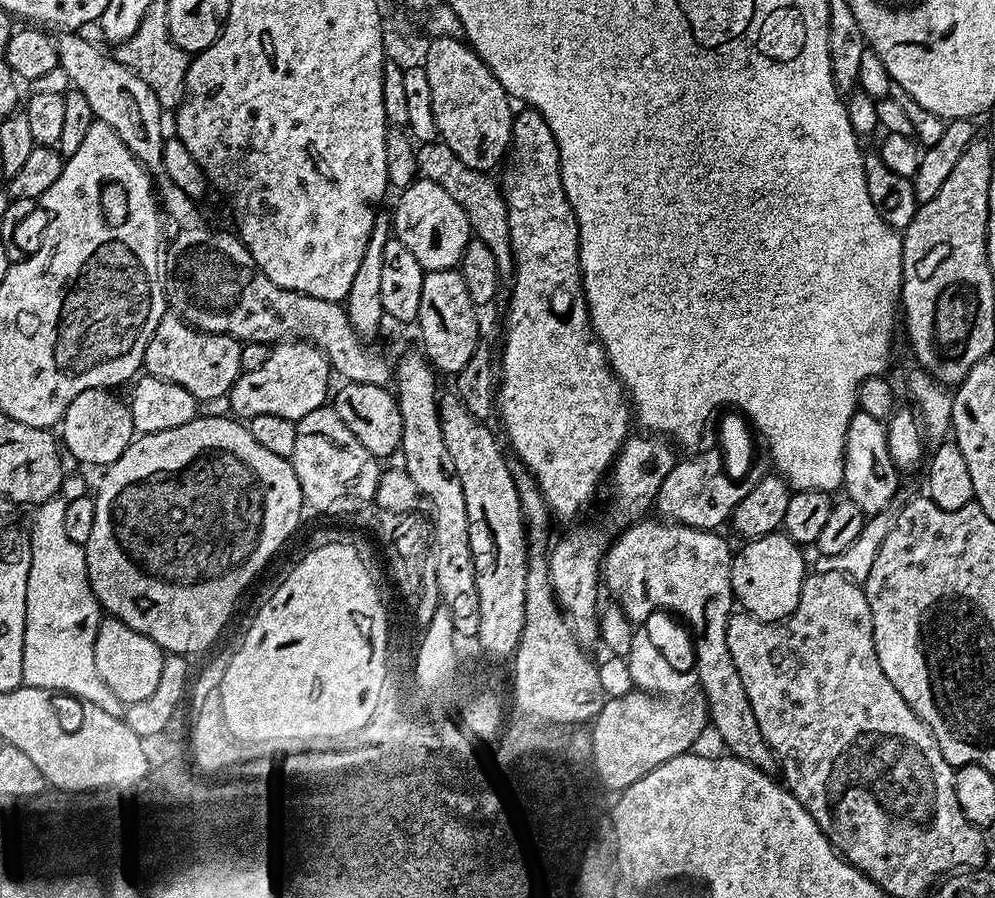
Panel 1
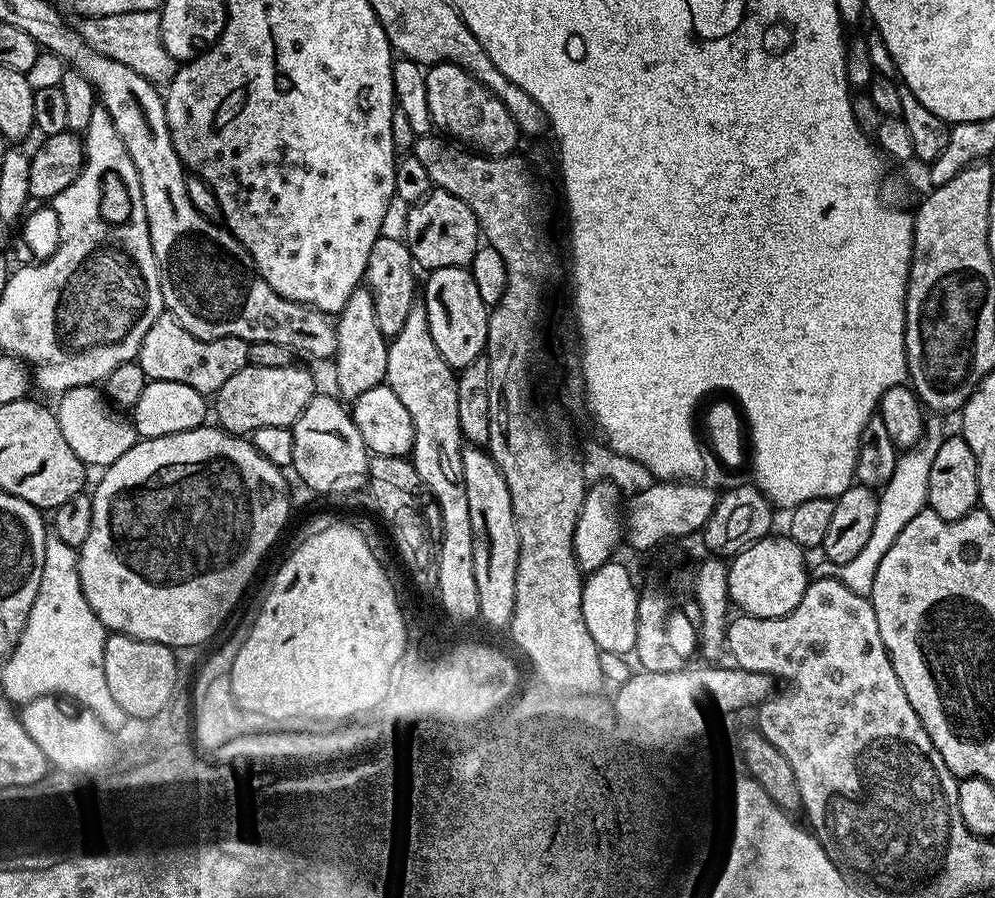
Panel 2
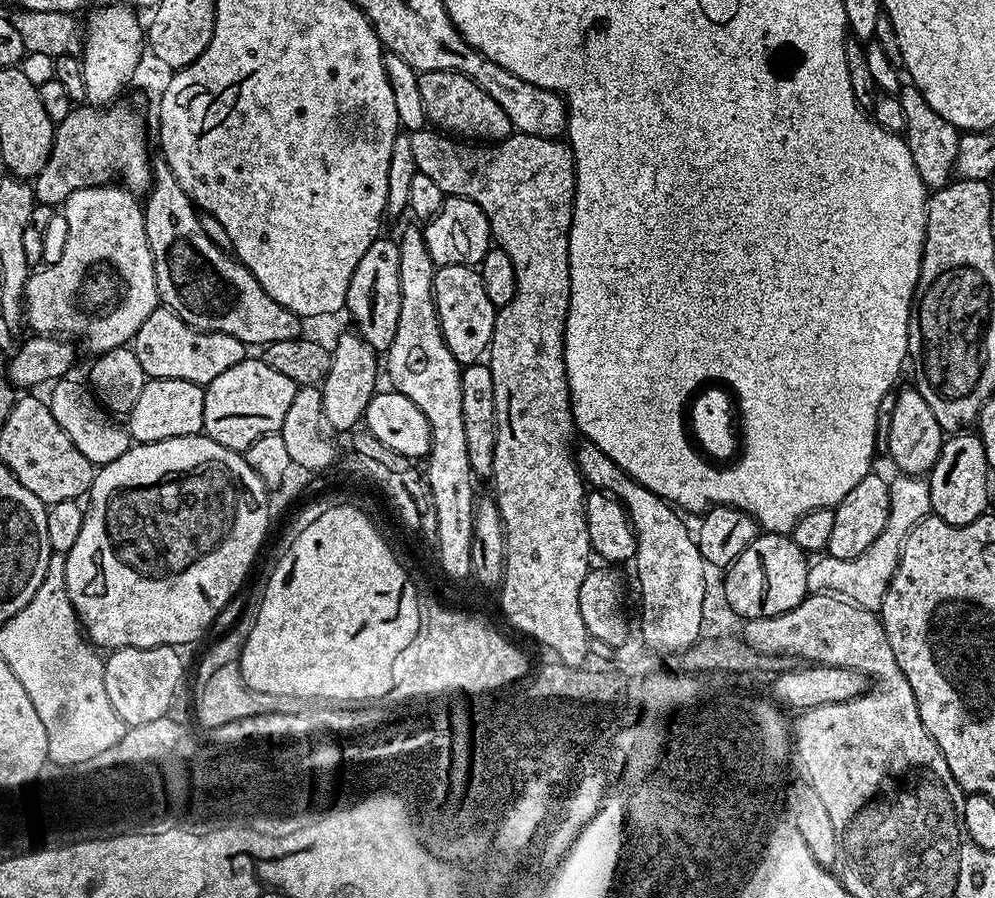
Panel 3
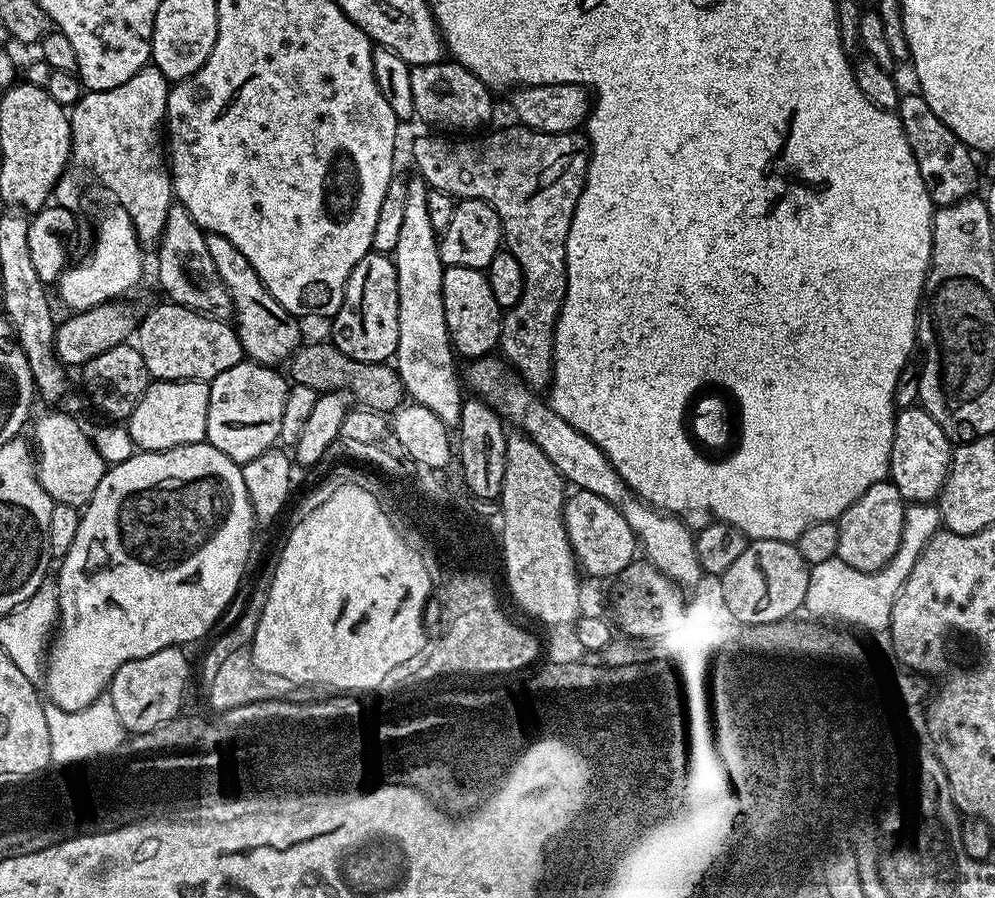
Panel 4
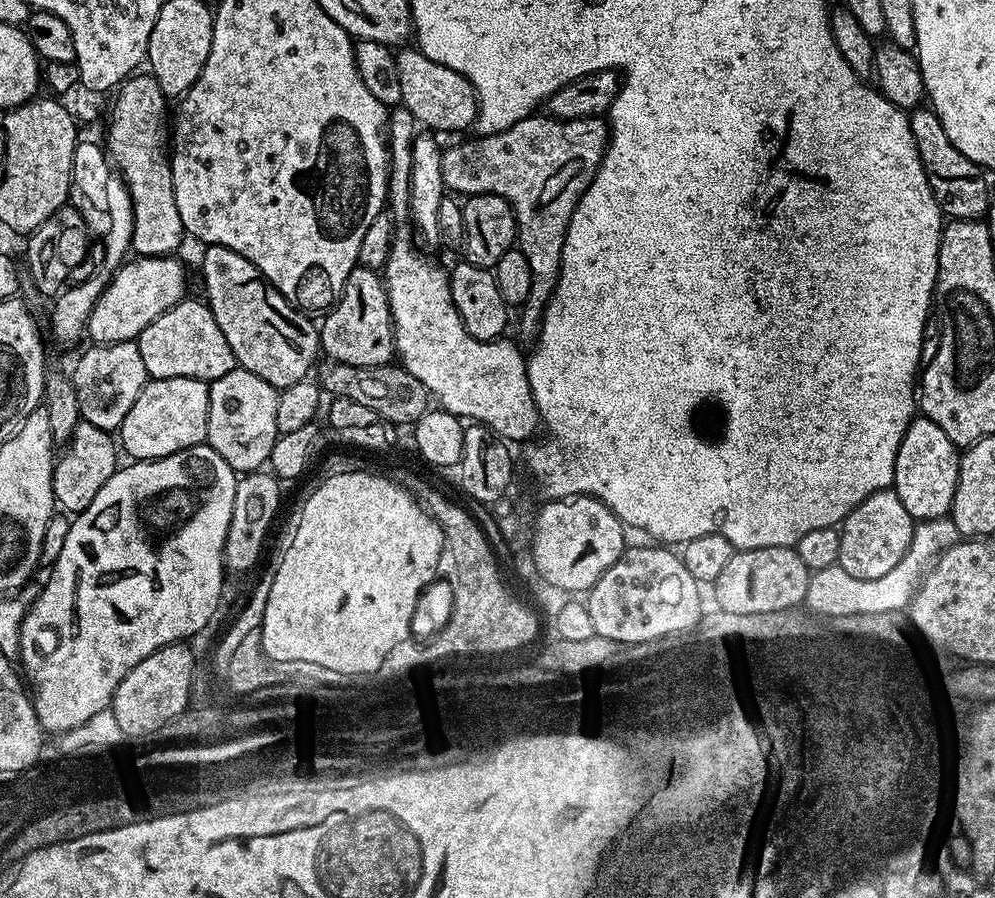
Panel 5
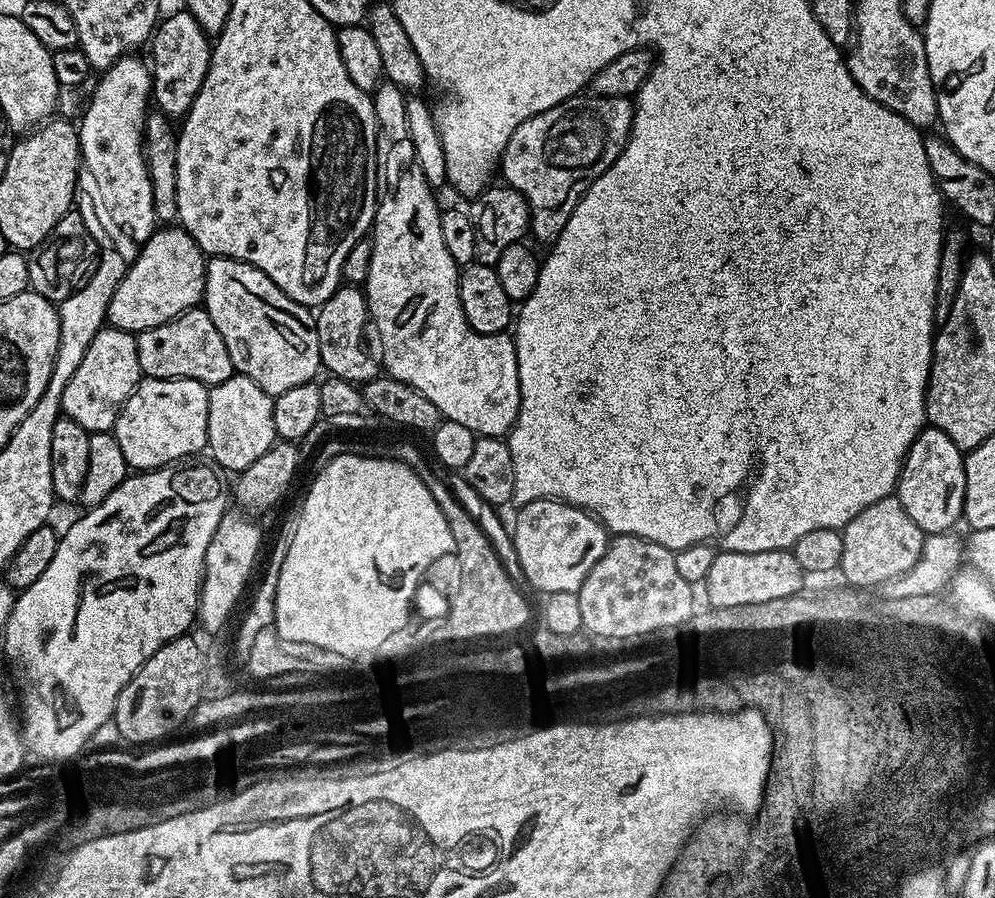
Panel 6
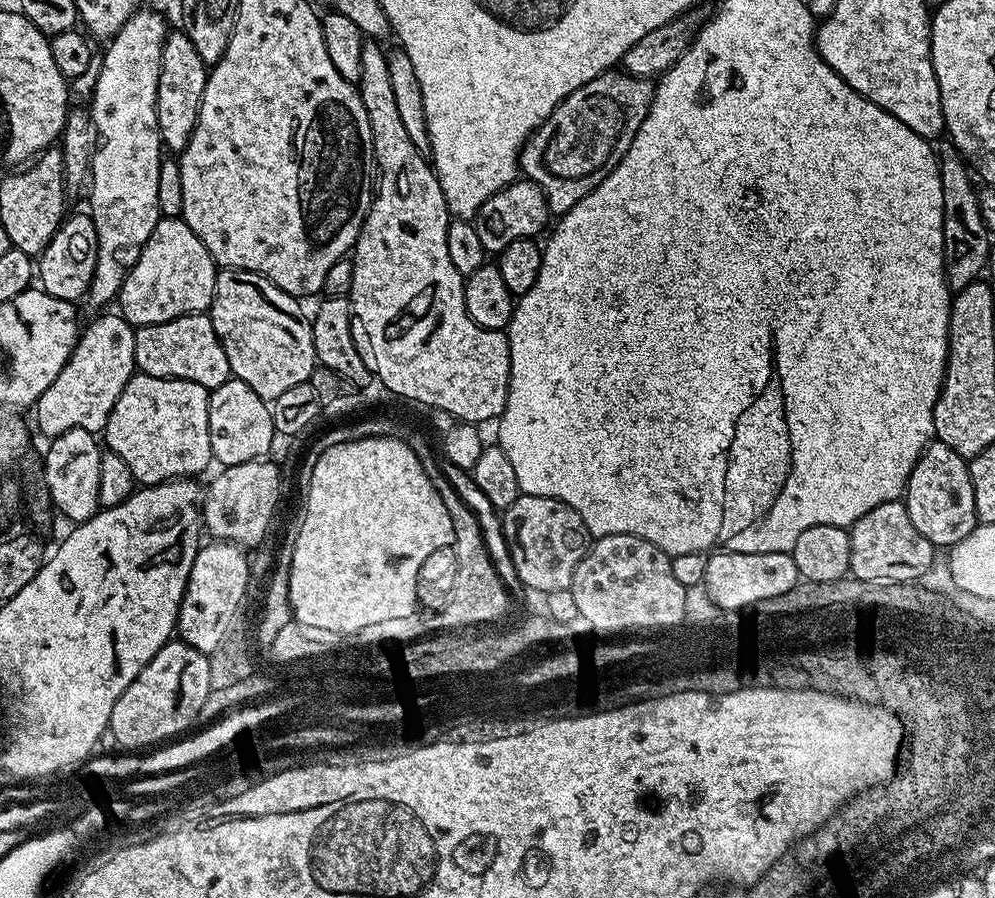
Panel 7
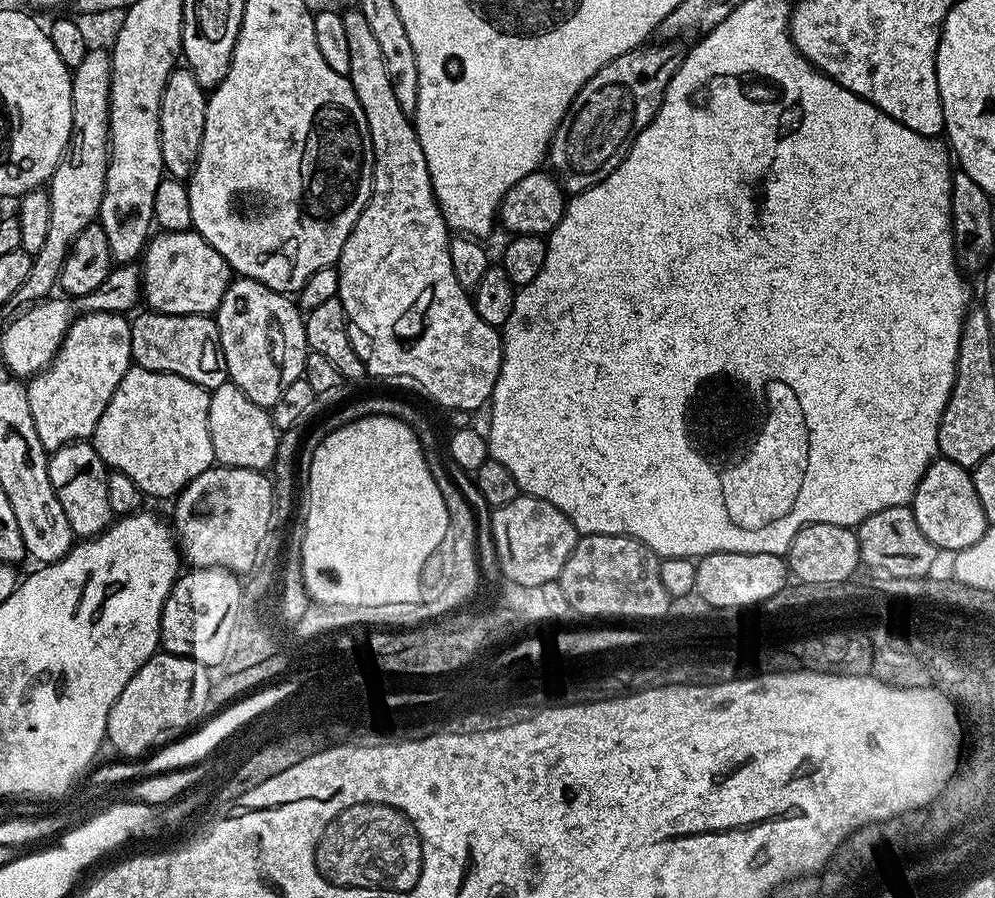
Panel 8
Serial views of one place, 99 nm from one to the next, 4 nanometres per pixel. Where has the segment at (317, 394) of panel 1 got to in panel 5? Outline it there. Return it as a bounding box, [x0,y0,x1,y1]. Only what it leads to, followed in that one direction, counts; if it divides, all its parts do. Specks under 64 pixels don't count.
[207,366,282,474]

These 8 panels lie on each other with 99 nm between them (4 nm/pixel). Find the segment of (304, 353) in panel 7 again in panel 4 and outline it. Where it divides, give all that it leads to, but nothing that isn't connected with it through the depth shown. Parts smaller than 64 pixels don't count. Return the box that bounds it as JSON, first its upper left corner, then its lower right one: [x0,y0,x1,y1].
[206,235,302,365]

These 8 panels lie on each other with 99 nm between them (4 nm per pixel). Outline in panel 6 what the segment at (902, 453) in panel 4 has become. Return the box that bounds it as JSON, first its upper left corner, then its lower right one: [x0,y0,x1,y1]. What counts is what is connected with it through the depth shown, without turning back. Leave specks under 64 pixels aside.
[894,426,966,534]

